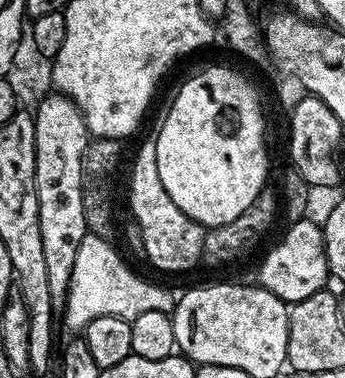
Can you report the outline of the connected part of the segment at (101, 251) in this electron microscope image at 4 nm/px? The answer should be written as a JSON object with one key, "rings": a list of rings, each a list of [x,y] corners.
{"rings":[[[86,233],[79,252],[75,255],[75,268],[71,272],[71,284],[65,297],[63,313],[65,326],[69,332],[81,332],[91,320],[99,316],[119,316],[135,319],[143,312],[161,312],[169,314],[175,305],[174,295],[169,295],[161,286],[140,278],[123,259],[117,255],[109,238],[100,238]]]}

